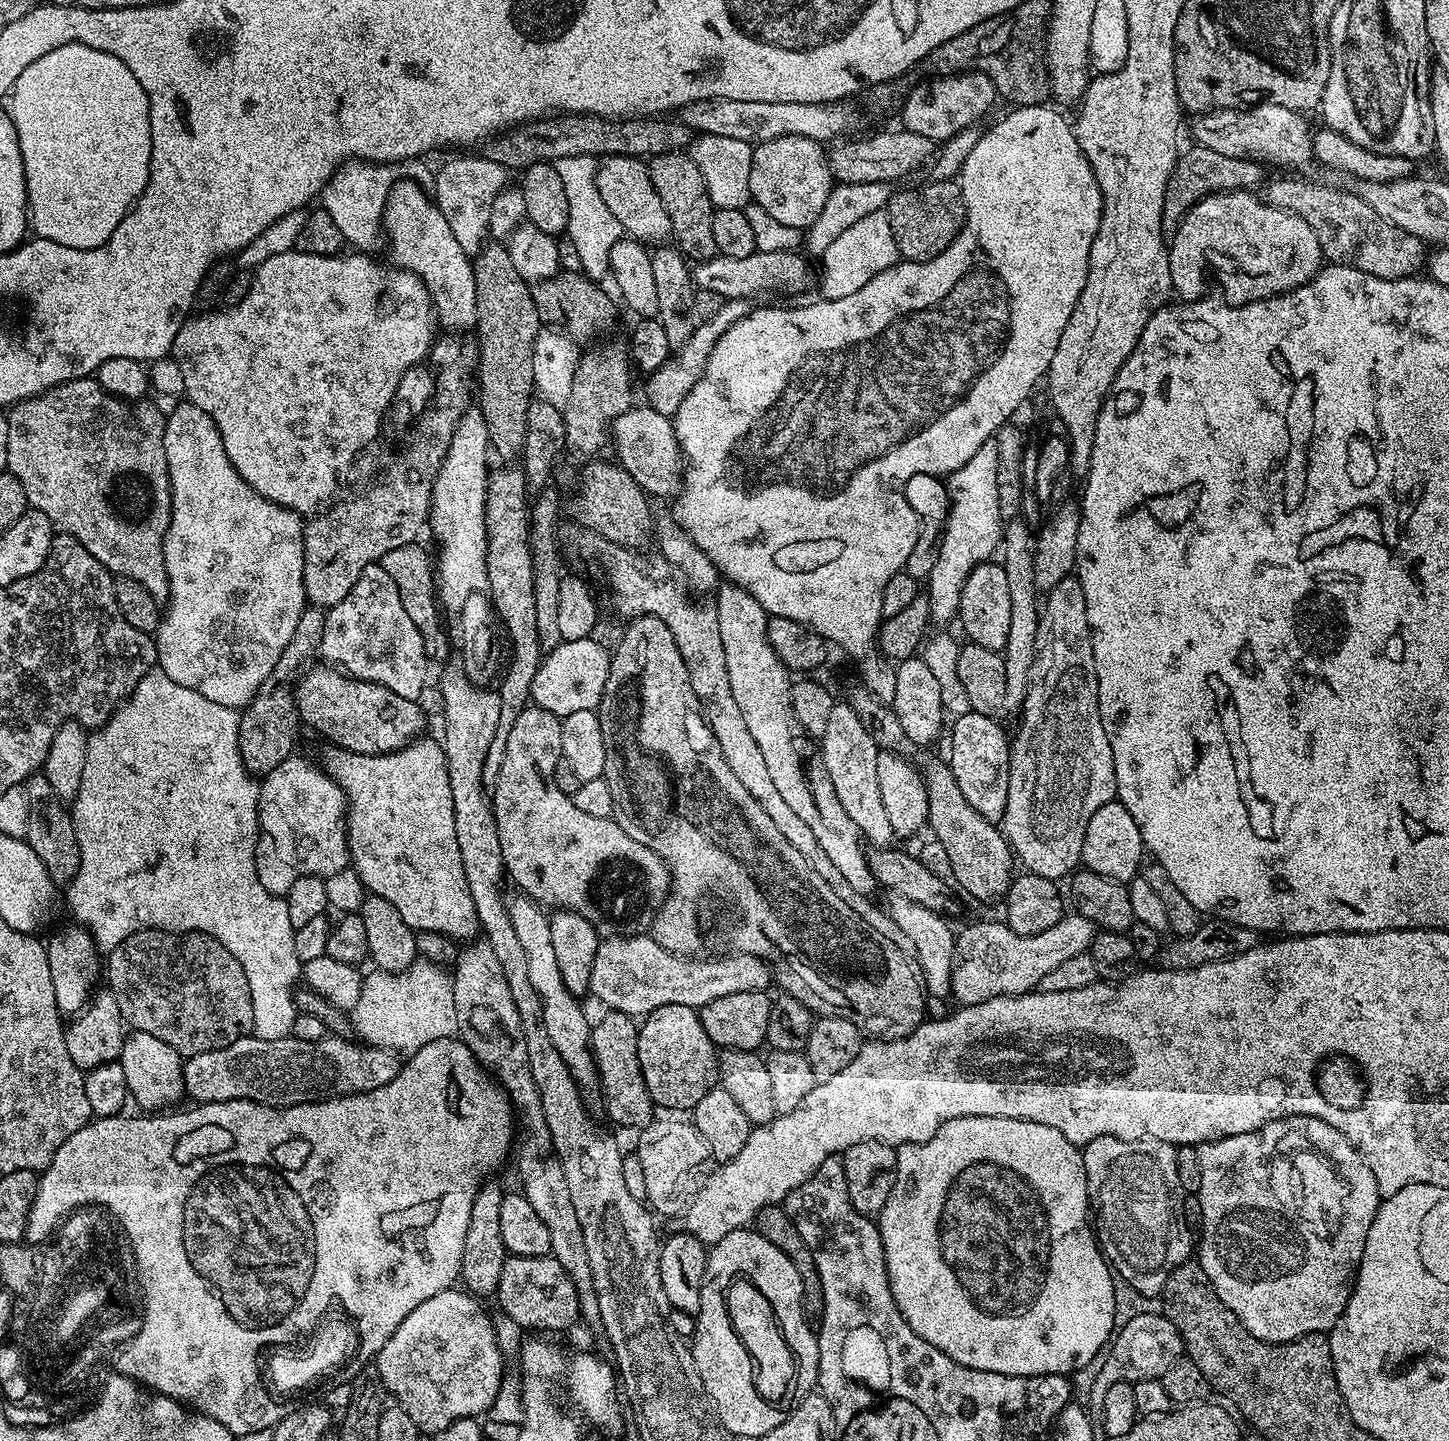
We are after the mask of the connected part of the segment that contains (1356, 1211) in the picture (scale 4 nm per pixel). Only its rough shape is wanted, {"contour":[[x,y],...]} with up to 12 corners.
{"contour":[[1341,1132],[1199,1145],[1198,1262],[1254,1338],[1331,1333],[1382,1197]]}

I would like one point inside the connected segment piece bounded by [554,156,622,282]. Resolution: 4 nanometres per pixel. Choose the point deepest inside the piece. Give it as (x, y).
(594, 231)

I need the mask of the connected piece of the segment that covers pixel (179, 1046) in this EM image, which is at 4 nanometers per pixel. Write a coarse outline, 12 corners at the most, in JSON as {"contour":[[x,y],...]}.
{"contour":[[206,934],[107,953],[125,1025],[181,1057],[253,1035],[246,970]]}

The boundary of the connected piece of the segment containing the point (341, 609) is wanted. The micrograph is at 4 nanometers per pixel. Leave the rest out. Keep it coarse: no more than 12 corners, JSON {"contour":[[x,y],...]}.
{"contour":[[366,566],[319,655],[419,701],[428,652],[394,578]]}

